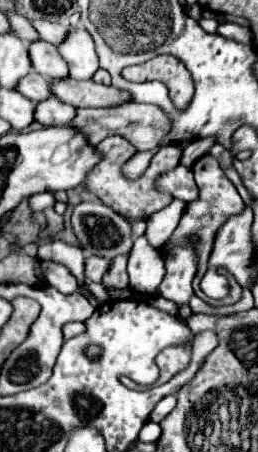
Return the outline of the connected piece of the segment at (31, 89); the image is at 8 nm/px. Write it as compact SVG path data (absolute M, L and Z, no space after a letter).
M30 71L26 77L22 77L16 85L16 91L22 93L26 99L30 99L32 103L36 101L44 101L44 97L50 97L50 89L48 89L50 81L44 75L38 75L36 71Z

